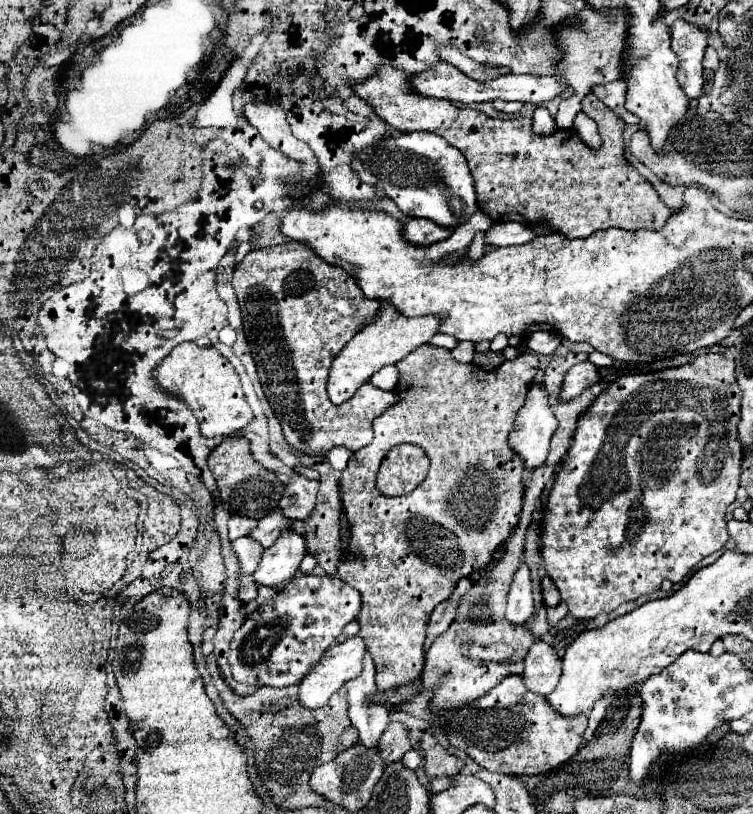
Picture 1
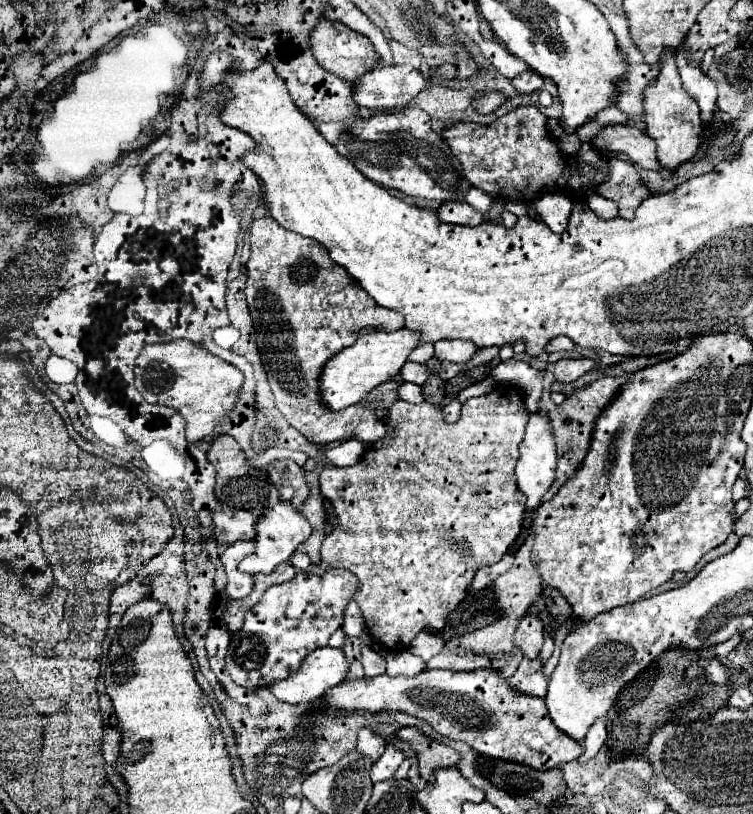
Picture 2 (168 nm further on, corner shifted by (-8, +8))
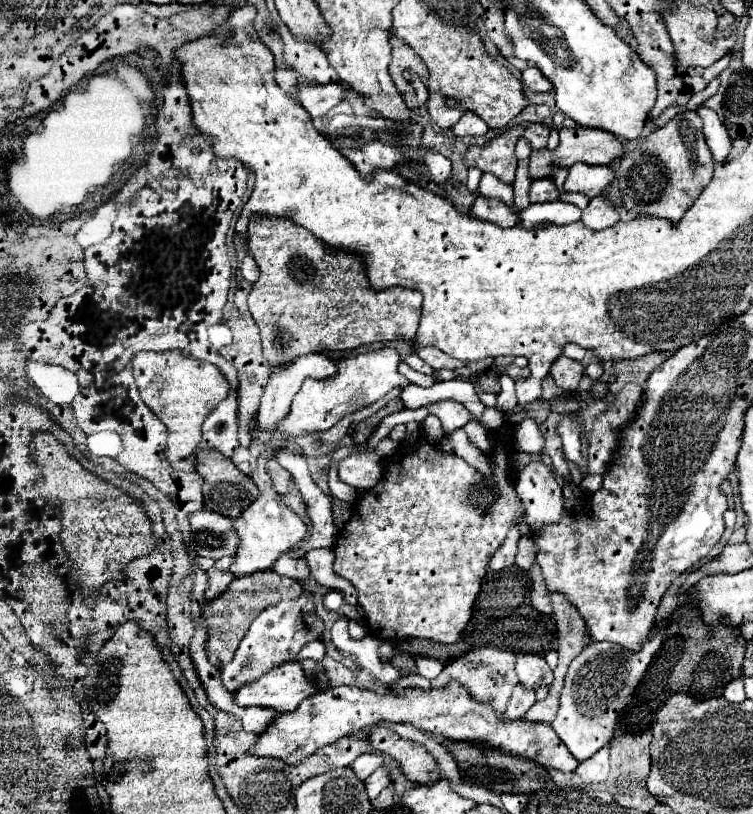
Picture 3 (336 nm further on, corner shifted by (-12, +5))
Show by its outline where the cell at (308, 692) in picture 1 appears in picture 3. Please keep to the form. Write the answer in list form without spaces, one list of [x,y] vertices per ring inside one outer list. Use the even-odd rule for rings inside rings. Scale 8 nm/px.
[[[285,663],[257,681],[249,681],[235,691],[235,705],[239,707],[267,707],[279,713],[297,709],[299,701],[311,697],[317,689],[317,681],[305,679],[305,671],[299,663]]]

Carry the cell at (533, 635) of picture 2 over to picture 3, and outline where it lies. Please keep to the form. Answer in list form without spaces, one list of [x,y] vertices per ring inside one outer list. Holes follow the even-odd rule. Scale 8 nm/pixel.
[[[519,653],[515,671],[519,675],[519,683],[525,689],[539,689],[541,685],[551,687],[551,683],[553,683],[553,671],[545,663],[545,659],[539,655]]]

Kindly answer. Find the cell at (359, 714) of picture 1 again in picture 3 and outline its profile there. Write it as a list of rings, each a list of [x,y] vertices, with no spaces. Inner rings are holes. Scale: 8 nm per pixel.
[[[359,755],[359,757],[353,761],[351,769],[353,769],[353,773],[355,773],[357,779],[365,781],[381,763],[383,763],[383,759],[381,759],[379,755]]]

